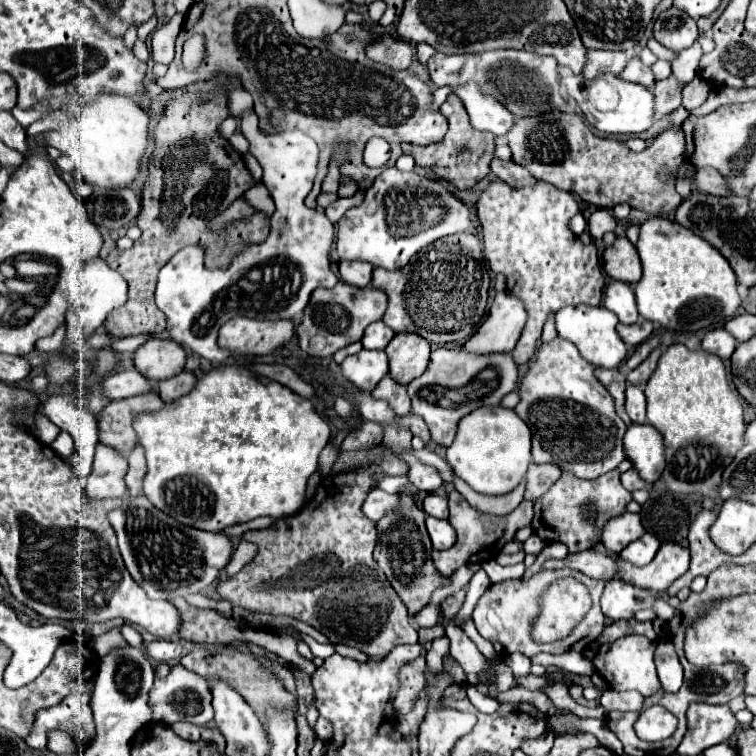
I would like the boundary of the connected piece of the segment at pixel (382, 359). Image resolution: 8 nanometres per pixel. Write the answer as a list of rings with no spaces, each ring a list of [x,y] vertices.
[[[361,349],[341,363],[343,377],[361,391],[371,391],[387,375],[389,361],[385,351]]]

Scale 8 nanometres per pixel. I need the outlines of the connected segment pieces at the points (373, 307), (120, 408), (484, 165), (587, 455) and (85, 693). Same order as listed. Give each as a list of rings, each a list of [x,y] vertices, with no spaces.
[[[339,281],[333,289],[315,289],[305,309],[305,319],[297,327],[299,347],[313,357],[331,357],[337,349],[351,345],[363,337],[369,323],[379,321],[387,309],[387,295],[373,287],[353,287]]]
[[[145,393],[137,397],[127,397],[111,401],[99,419],[99,441],[117,449],[119,453],[131,453],[137,445],[137,433],[131,423],[141,411],[159,411],[165,403],[157,393]]]
[[[449,95],[447,101],[441,105],[441,113],[449,123],[449,131],[439,143],[415,147],[413,143],[403,143],[403,153],[411,153],[415,159],[415,165],[421,169],[431,171],[435,177],[453,183],[457,189],[471,189],[475,183],[479,183],[489,173],[489,163],[493,159],[495,151],[495,137],[489,133],[479,133],[471,127],[469,115],[463,107],[463,101],[457,95]]]
[[[557,337],[551,343],[543,343],[537,349],[535,359],[529,363],[529,371],[521,381],[519,387],[521,401],[515,407],[515,413],[527,423],[527,427],[533,433],[531,455],[535,463],[553,463],[563,471],[573,471],[581,479],[597,479],[603,473],[615,469],[625,459],[623,435],[627,431],[627,425],[617,417],[613,397],[599,383],[593,371],[595,365],[585,361],[579,355],[577,347],[561,337]]]
[[[94,679],[88,680],[87,685],[73,690],[57,705],[47,707],[43,711],[35,713],[35,727],[31,735],[27,735],[27,745],[33,749],[45,749],[47,747],[47,735],[49,731],[65,731],[75,741],[91,739],[95,737],[95,723],[91,715],[90,699]]]

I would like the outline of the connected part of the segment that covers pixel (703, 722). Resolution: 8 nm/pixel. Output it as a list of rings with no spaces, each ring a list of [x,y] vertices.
[[[691,703],[687,709],[687,733],[677,749],[679,755],[701,755],[707,747],[727,741],[737,729],[729,705]]]

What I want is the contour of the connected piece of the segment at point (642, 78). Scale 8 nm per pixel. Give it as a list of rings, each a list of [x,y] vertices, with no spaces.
[[[633,57],[633,59],[627,63],[627,67],[619,73],[619,77],[625,79],[625,81],[631,81],[631,83],[639,83],[639,85],[643,85],[643,87],[647,87],[647,89],[651,89],[651,87],[655,85],[655,77],[653,77],[651,67],[643,65],[639,57]]]

